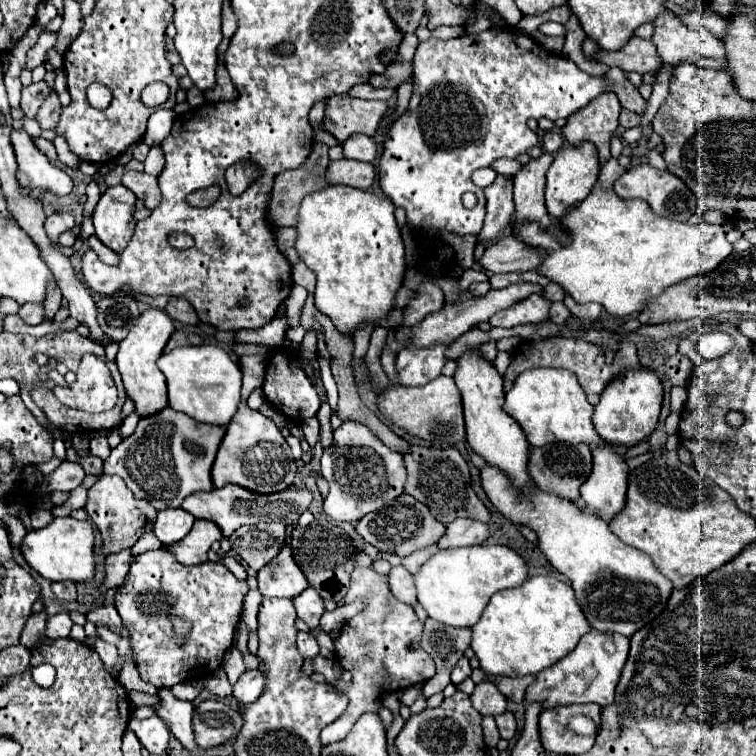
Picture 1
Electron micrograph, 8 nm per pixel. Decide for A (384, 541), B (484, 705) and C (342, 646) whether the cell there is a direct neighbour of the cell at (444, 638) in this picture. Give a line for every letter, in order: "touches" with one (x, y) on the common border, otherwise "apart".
A: apart
B: apart
C: touches (428, 654)

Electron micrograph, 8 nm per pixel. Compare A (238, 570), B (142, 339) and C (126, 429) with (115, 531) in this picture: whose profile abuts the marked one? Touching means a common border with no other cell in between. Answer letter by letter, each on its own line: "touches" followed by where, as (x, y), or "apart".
A: apart
B: apart
C: apart

